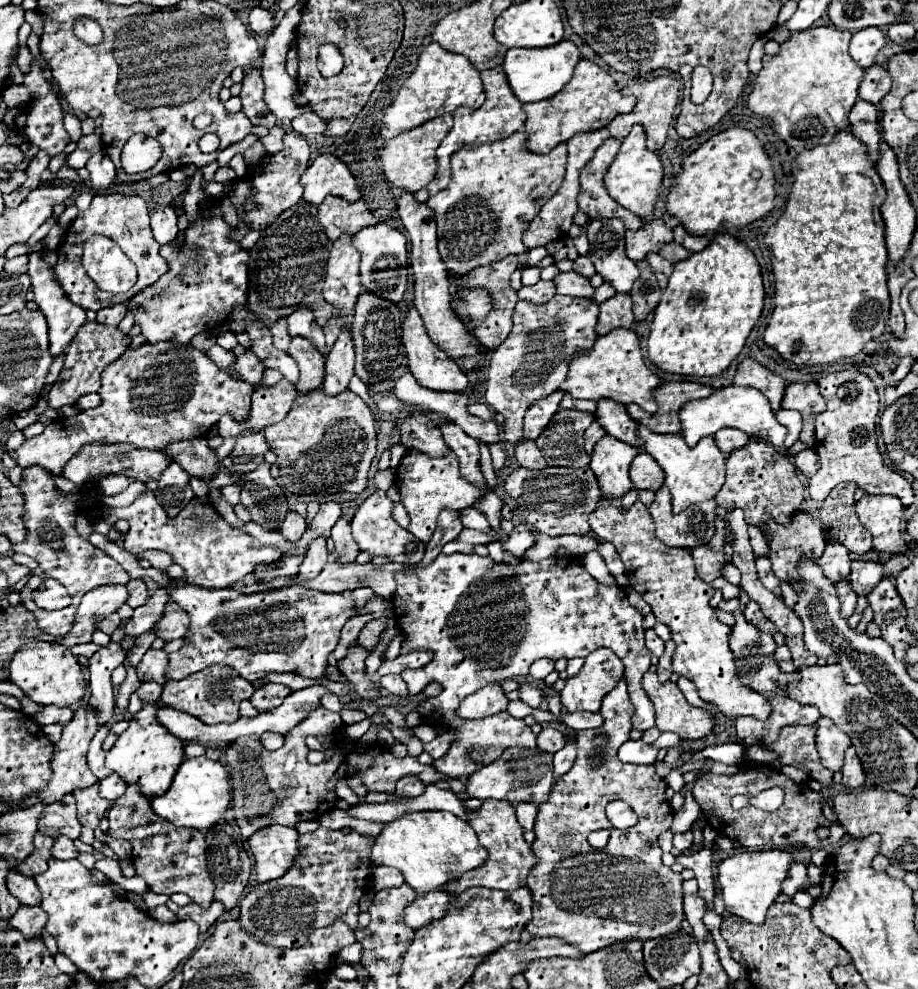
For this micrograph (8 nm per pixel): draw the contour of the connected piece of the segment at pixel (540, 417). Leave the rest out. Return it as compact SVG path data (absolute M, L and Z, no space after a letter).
M557 390L527 410L525 414L525 438L527 440L537 440L543 428L551 422L551 416L555 416L555 412L559 410L561 398L563 398L563 392Z

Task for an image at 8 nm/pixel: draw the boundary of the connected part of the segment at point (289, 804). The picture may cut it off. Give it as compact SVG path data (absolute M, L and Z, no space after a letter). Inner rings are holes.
M323 706L313 710L297 728L293 728L285 736L283 748L269 752L261 746L259 738L247 736L235 740L227 748L227 768L231 772L231 784L233 784L233 812L235 820L241 828L243 840L251 838L257 830L271 826L271 824L283 824L283 826L295 826L301 820L319 820L325 812L335 808L337 796L335 796L335 784L341 778L359 776L369 792L387 792L391 794L395 790L397 780L403 776L417 776L423 784L435 784L441 780L449 780L451 776L443 776L433 766L423 766L413 756L395 758L387 748L375 744L373 748L361 746L355 742L355 748L351 744L341 744L335 740L335 734L341 726L341 718L337 712L329 712ZM307 736L325 736L327 738L327 760L319 766L313 766L307 762Z

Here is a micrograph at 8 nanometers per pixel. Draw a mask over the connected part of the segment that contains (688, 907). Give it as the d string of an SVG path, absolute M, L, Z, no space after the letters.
M687 880L683 882L683 908L685 908L685 918L693 926L693 936L697 940L711 938L709 930L703 924L703 914L705 914L705 902L697 894L697 880Z

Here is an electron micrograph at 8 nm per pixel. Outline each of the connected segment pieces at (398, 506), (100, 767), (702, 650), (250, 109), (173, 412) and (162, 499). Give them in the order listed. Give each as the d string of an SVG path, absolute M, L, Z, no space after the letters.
M394 503L392 508L392 517L403 528L407 528L410 519L408 513L401 503Z
M109 726L101 728L101 730L95 734L95 738L93 738L93 742L91 742L91 750L89 750L89 754L87 754L89 768L91 768L91 772L93 772L97 778L105 778L105 776L111 774L111 772L105 768L105 752L101 750L101 744L103 744L107 732L109 732Z
M635 502L629 512L623 512L613 504L599 506L591 512L589 526L599 540L615 546L625 564L631 588L651 606L657 622L671 630L671 640L677 644L673 654L673 672L689 678L697 686L701 700L715 706L723 716L731 720L737 720L739 716L767 720L771 716L771 704L763 694L739 682L735 656L727 644L731 626L719 622L715 610L709 606L715 590L697 576L691 552L683 548L667 548L655 536L655 524L647 506L641 502Z
M249 68L249 72L245 74L243 82L241 82L241 102L243 102L243 112L247 114L247 118L251 120L253 126L265 126L265 128L273 128L277 124L277 118L269 112L267 104L263 102L263 78L261 78L261 70L259 68Z
M159 342L127 348L125 354L101 374L99 396L103 404L99 408L83 410L73 418L59 418L47 424L43 434L25 440L17 450L9 452L9 456L21 468L37 464L61 476L69 458L89 442L129 442L139 448L163 450L173 440L207 436L223 414L229 414L237 422L247 420L251 392L251 384L233 380L227 372L217 368L205 352L191 344L175 348L173 342Z
M171 462L167 466L167 472L163 472L163 476L159 478L159 490L155 492L155 496L169 516L177 516L193 500L189 478L191 476L175 462Z

